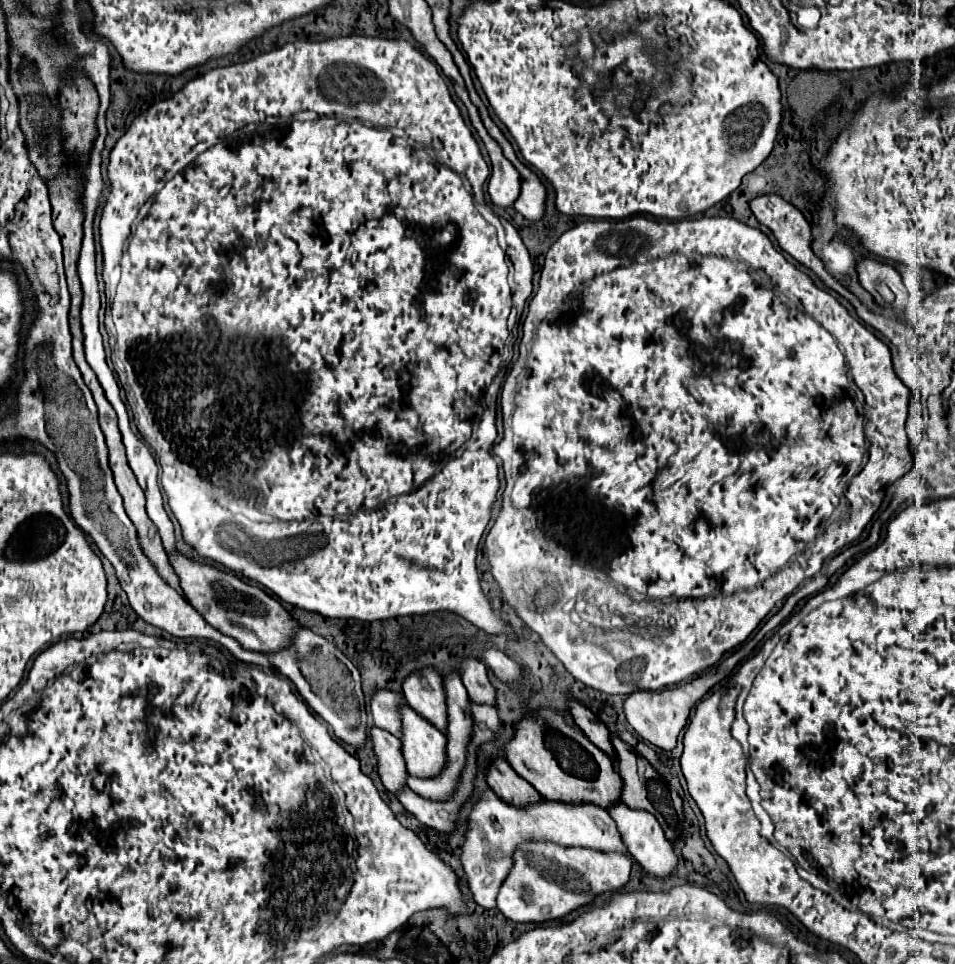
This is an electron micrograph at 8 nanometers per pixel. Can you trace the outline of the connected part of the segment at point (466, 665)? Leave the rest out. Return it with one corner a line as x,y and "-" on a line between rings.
471,655
461,657
461,681
471,699
495,705
495,689
487,679
487,667
479,659

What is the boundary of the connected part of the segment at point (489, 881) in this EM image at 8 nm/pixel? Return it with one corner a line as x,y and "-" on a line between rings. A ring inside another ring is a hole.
487,789
481,793
477,803
471,807
465,839
463,839
463,845
459,847
459,863
465,871
465,883
477,905
481,905
485,909
495,907
495,895
497,895
499,883
503,883
503,879
507,877
507,871
511,869
511,855
513,855
515,847
519,843
523,843
523,839
551,839
551,841
555,841
559,845
567,845
567,847
581,845
581,847
595,847
601,851
627,853
627,849
623,847
623,841
619,839
619,833
615,831
613,819
607,815
607,811
603,807
599,807
595,803
567,803
567,801
551,801
551,799
543,797
541,801
535,801
535,803
513,805
513,803
505,803
493,789

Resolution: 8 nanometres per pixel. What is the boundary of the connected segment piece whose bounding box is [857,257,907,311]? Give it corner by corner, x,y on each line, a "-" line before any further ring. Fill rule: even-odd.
865,257
865,259
861,259
861,261
857,263
857,273
859,273
859,283
861,283
871,295
875,295
875,301
877,301
879,305
885,305
885,301
883,301
883,297
881,297
881,295
877,293
877,289
875,289
875,281
877,281
877,279
881,279
881,281
893,291
893,295
895,295
893,309
895,309
895,311
903,311
903,309
907,307
907,289
905,289
905,285
901,283
901,275
899,275
891,265
887,265
885,261
875,261
875,259

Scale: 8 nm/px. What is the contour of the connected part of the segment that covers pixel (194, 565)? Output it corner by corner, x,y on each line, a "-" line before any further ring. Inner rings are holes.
173,551
169,555
169,563
179,577
183,595
203,615
203,619
251,651
283,649
287,645
287,639
291,639
291,631
299,627
299,623
293,621
293,617
281,607
279,601
275,601
263,589
241,581
233,573
221,571
207,563
199,563
181,551

